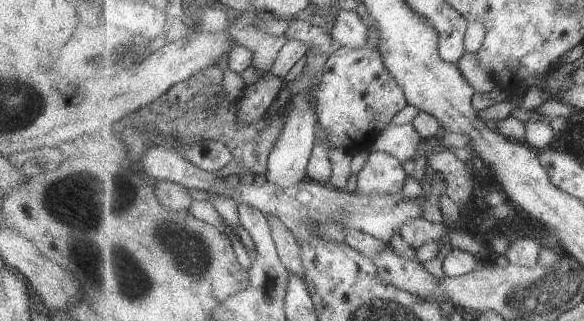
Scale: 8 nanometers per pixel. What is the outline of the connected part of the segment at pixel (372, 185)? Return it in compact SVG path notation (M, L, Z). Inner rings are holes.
M384 151L371 153L355 181L360 194L396 194L404 181L402 161Z

